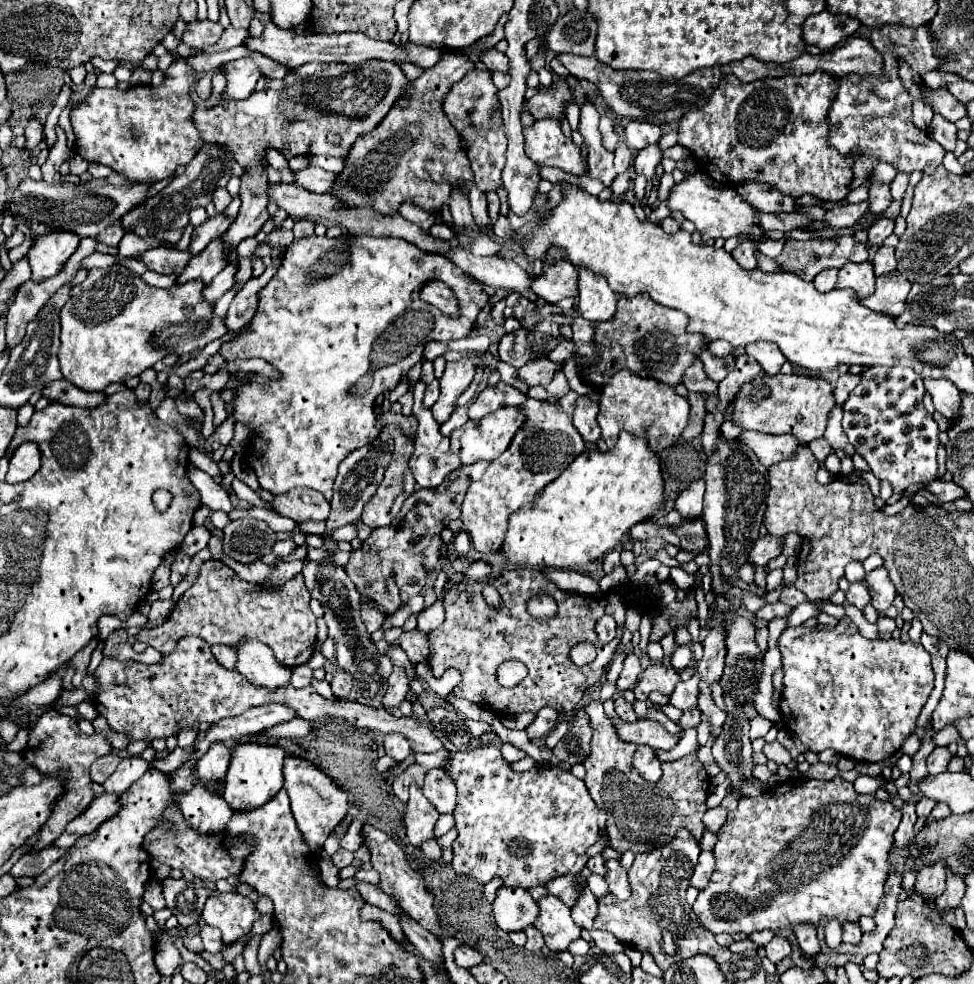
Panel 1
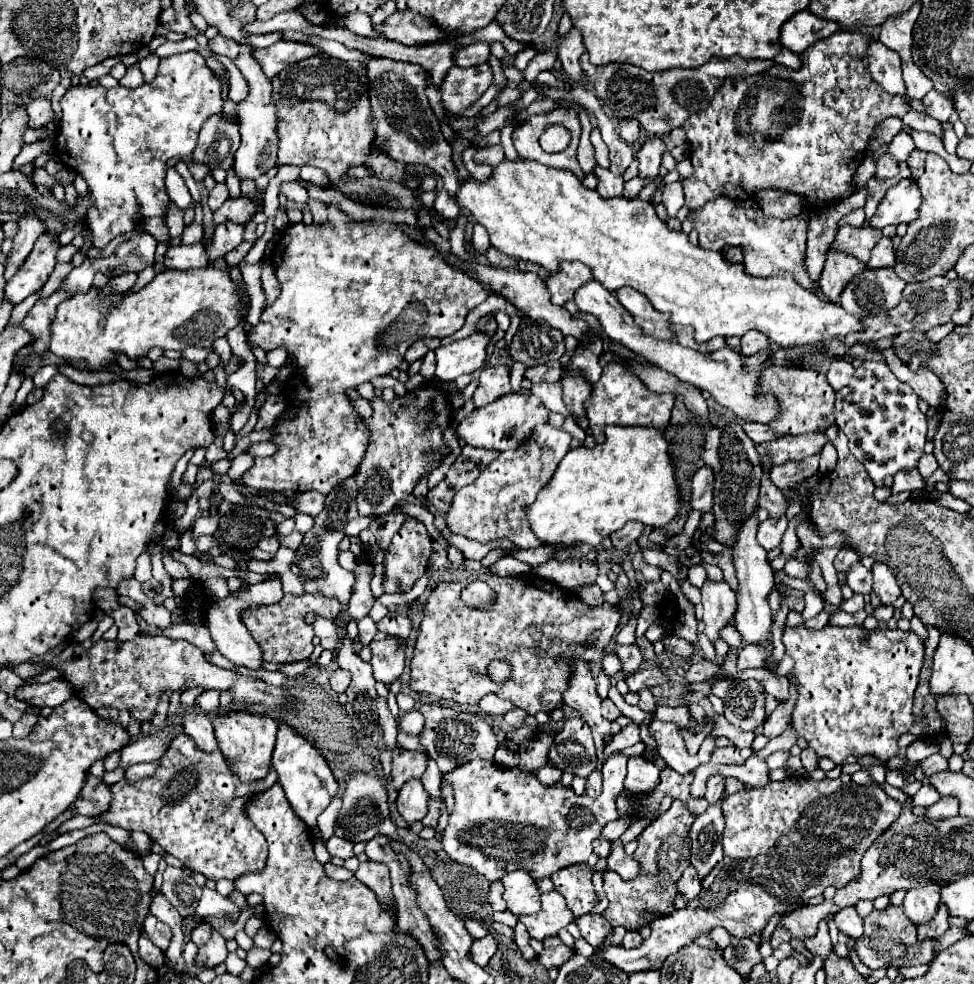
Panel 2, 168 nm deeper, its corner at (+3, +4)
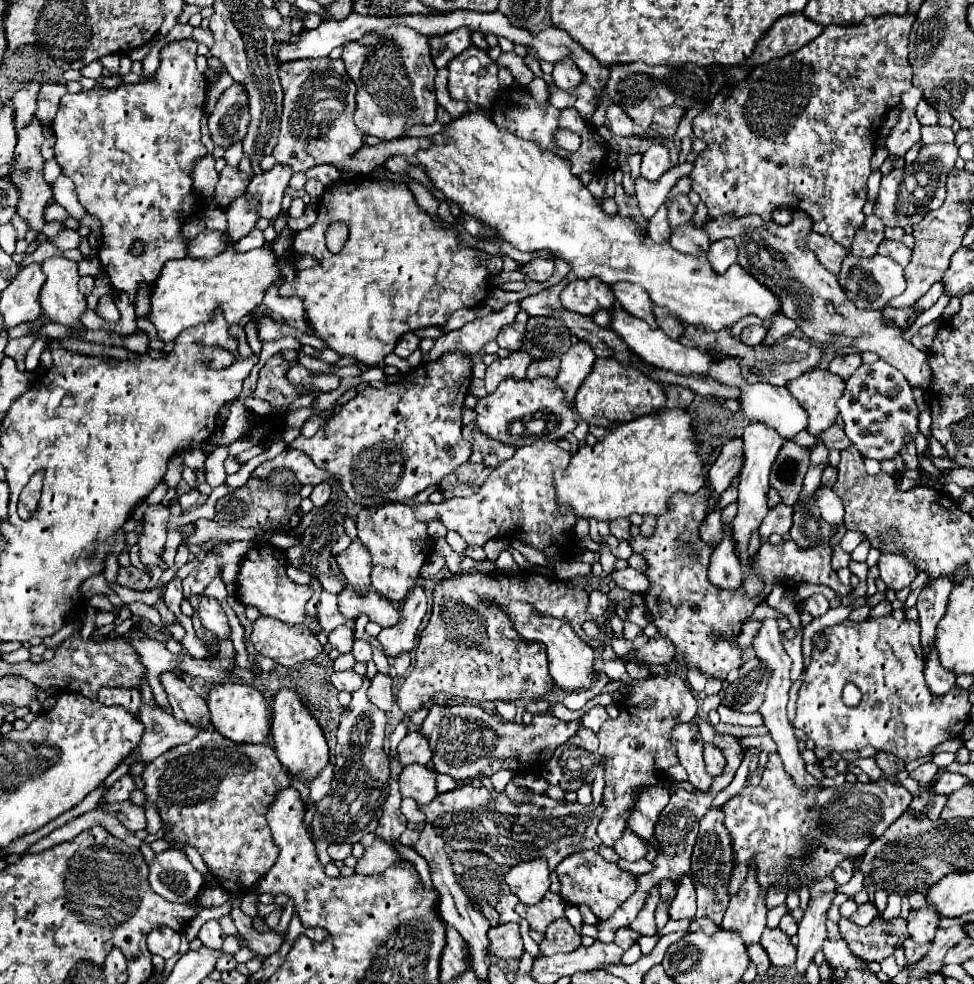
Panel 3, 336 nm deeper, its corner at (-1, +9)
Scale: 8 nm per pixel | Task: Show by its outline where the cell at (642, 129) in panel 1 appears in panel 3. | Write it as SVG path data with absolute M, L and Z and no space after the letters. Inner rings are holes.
M617 104L607 108L607 124L615 136L633 136L633 120Z

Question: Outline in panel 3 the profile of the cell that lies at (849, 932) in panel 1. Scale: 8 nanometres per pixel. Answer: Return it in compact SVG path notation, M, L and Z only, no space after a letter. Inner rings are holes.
M865 902L865 904L861 904L861 906L857 908L857 912L851 916L851 920L853 920L855 924L859 924L859 926L869 926L871 920L875 920L877 916L879 916L877 906L875 906L873 902Z

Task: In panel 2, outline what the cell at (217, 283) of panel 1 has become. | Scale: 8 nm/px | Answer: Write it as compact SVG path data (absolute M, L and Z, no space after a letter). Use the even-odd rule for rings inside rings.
M243 241L237 249L233 249L231 253L227 253L227 257L225 257L225 261L227 261L227 265L229 267L237 267L241 261L243 261L243 257L247 255L247 251L253 247L253 243L247 243L247 241Z

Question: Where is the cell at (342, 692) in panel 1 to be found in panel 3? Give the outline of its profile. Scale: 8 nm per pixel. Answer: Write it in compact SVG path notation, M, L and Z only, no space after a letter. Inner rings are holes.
M345 670L345 672L333 672L331 676L331 684L341 692L341 690L347 690L347 692L355 692L357 688L361 688L363 684L363 678L353 672L353 670Z

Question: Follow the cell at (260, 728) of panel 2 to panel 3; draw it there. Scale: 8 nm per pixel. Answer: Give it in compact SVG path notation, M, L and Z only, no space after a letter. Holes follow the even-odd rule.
M235 682L215 684L207 696L207 704L209 704L213 728L225 738L233 742L253 742L253 744L267 742L267 734L269 734L267 704L259 690L247 684L235 684Z

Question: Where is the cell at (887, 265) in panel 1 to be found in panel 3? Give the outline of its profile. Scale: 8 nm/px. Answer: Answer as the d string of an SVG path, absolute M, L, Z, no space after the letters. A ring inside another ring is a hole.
M885 240L879 244L879 250L877 250L881 256L889 256L893 258L895 262L899 262L901 266L907 266L909 260L911 260L911 250L903 244L903 242L891 242L891 240Z

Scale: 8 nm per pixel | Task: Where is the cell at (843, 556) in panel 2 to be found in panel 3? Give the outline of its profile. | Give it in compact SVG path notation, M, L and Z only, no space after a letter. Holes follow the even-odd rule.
M847 530L845 532L845 536L843 536L843 540L839 542L839 546L845 550L845 552L853 552L861 542L865 540L865 534L863 532L857 532L857 530Z

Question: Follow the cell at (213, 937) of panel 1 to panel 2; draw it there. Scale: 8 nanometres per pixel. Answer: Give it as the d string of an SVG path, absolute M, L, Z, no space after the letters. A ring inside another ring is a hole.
M199 923L199 925L193 929L193 933L191 933L191 941L193 941L197 947L201 947L201 945L209 939L209 935L211 935L211 927L209 927L207 923Z

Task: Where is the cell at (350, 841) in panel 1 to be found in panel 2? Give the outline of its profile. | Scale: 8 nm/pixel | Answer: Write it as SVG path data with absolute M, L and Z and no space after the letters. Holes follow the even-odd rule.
M331 837L327 841L327 851L329 851L329 855L337 855L341 859L349 859L349 857L353 857L353 843L345 841L341 837Z

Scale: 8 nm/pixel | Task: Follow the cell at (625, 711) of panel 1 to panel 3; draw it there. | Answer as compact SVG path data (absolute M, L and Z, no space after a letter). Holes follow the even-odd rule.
M595 706L595 708L591 708L581 720L583 720L583 726L585 726L585 728L597 732L597 730L601 728L601 724L607 720L607 712L605 712L603 706Z

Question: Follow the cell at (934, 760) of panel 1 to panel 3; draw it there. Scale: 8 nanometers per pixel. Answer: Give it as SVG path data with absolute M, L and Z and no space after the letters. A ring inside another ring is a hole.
M925 762L925 764L921 764L919 768L915 768L913 772L909 772L909 776L911 776L913 780L917 780L919 786L929 786L931 780L933 780L933 776L937 774L937 770L939 770L939 768L937 768L933 762Z

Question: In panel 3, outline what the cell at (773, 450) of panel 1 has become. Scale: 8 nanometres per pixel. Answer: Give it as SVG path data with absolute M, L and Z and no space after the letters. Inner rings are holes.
M833 424L829 430L825 430L819 436L819 442L825 442L829 448L835 448L835 450L845 450L851 446L851 440L845 436L843 428L837 424Z

